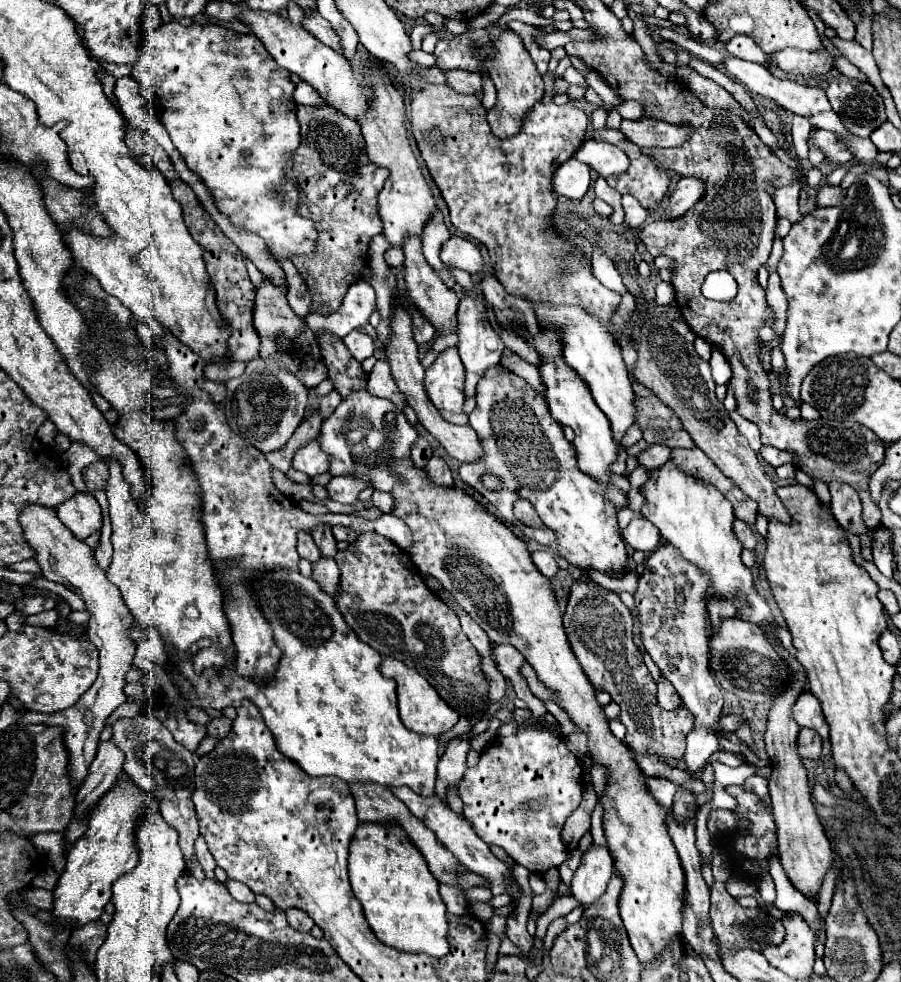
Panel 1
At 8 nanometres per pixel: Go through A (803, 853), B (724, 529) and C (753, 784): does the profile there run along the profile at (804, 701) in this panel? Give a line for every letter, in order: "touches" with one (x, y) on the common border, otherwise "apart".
A: touches (792, 710)
B: apart
C: apart

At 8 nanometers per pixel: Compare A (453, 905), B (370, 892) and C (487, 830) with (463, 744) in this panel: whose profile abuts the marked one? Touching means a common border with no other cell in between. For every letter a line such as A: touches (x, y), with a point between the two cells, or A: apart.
A: apart
B: apart
C: touches (461, 777)

